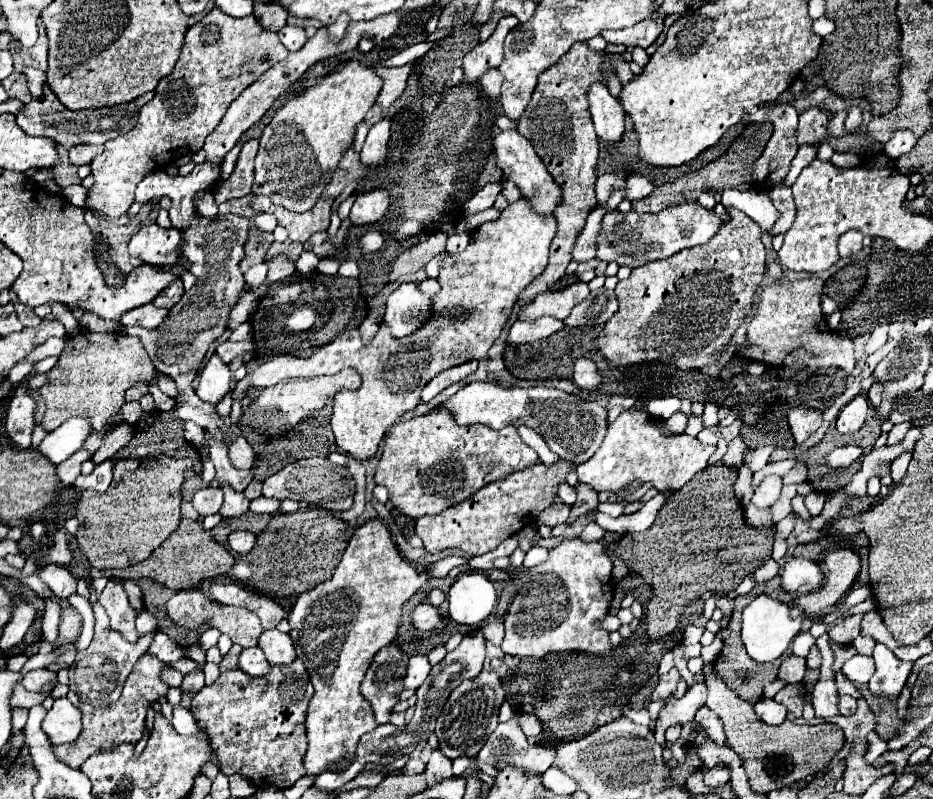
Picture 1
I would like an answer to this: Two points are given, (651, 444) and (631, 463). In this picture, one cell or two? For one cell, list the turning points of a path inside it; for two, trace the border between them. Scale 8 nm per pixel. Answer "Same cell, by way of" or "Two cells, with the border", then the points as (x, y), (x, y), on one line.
Same cell, by way of (638, 453)

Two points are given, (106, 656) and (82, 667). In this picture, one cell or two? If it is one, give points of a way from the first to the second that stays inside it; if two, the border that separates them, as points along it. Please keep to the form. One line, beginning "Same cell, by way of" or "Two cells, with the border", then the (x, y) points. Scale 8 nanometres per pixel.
Same cell, by way of (82, 666)

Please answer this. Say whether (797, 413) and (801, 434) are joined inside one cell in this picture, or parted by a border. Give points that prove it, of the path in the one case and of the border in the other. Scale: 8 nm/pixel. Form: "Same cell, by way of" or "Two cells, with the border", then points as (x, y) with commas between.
Same cell, by way of (799, 424)

